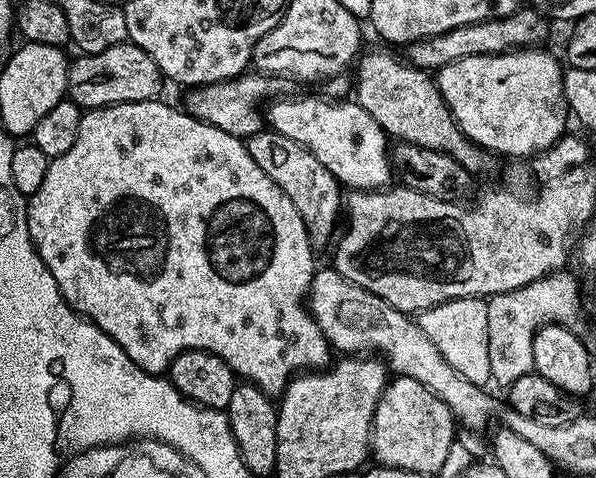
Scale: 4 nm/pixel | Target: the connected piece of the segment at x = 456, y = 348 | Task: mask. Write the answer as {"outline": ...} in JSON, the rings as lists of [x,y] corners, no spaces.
{"outline":[[[470,296],[441,302],[437,306],[426,308],[417,316],[419,328],[425,330],[429,342],[437,346],[441,358],[445,358],[445,362],[449,362],[449,366],[453,366],[453,370],[457,370],[461,378],[484,386],[492,383],[489,368],[488,313],[486,299]]]}

